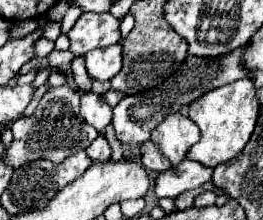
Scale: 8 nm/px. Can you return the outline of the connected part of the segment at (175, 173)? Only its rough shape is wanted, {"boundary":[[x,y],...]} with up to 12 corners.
{"boundary":[[183,159],[155,179],[157,197],[177,197],[211,181],[213,169]]}

